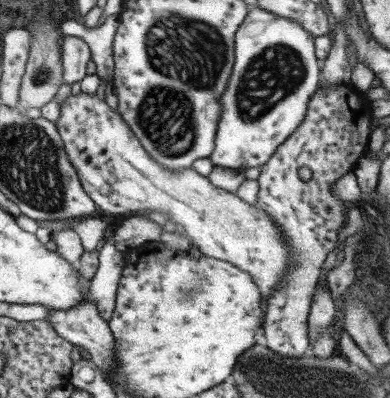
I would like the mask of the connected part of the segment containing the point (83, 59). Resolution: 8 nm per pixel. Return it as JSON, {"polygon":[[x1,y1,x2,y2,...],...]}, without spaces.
{"polygon":[[63,37,64,83,77,83,87,76,87,65,92,60,92,51,81,37]]}

